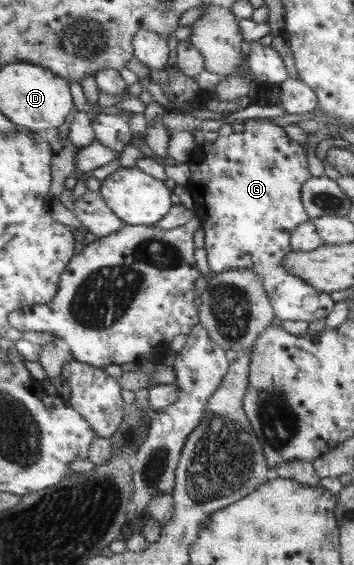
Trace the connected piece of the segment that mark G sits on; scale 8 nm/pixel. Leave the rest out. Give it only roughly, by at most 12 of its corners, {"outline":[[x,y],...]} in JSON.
{"outline":[[269,118],[198,146],[210,271],[251,268],[276,316],[331,315],[284,264],[312,219],[305,149]]}

